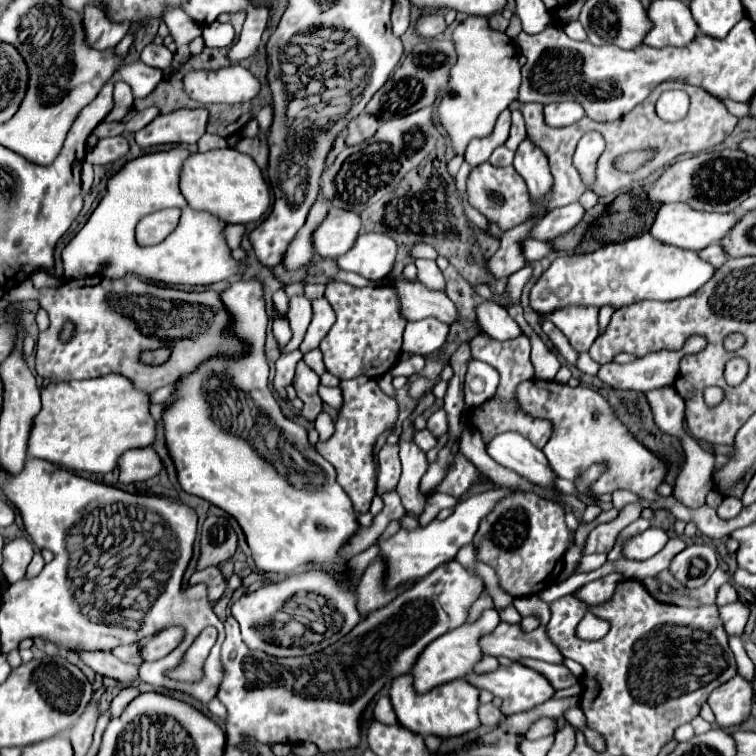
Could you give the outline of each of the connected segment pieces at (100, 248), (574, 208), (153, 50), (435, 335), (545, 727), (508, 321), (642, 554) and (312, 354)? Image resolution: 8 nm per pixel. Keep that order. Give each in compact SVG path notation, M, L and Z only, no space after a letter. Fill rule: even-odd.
M172 149L172 151L162 151L162 153L148 153L140 159L128 161L114 177L110 177L106 195L86 221L86 225L76 233L76 237L62 249L62 263L64 263L64 277L66 279L86 279L92 275L104 275L104 277L114 277L120 279L126 273L136 273L140 277L146 277L156 283L164 285L212 285L218 281L224 281L228 277L234 277L240 273L240 261L232 257L232 251L226 243L224 229L228 223L208 211L196 211L188 207L182 191L180 191L180 175L184 161L190 157L186 149ZM178 207L182 211L180 221L176 229L158 245L152 247L140 247L134 239L134 227L136 223L160 209L170 209Z
M570 203L566 207L552 209L546 213L540 223L532 229L532 237L540 241L552 241L568 231L572 231L584 217L584 207L580 203Z
M156 43L146 45L140 57L144 63L148 63L150 67L156 67L160 71L166 71L170 67L170 61L172 61L172 53L164 45L156 45Z
M428 317L406 325L402 351L432 353L440 349L446 343L446 339L448 339L448 325L434 317Z
M540 717L538 721L534 721L528 729L528 741L534 741L534 739L542 739L542 737L548 737L556 733L556 721L550 719L550 717Z
M482 303L478 309L478 319L482 329L498 341L510 341L522 335L520 325L506 313L506 309L498 303Z
M650 527L648 531L622 541L622 557L636 559L636 561L650 559L652 555L656 555L666 545L666 541L668 541L666 531Z
M318 349L308 351L308 353L304 355L304 363L306 363L306 365L308 365L316 375L326 373L326 367L324 367L324 363L322 363L322 355L320 355L320 351L318 351Z

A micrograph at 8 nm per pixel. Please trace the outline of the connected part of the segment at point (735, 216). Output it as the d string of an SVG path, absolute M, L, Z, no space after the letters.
M668 203L660 207L650 233L662 243L700 251L712 243L722 241L740 219L742 219L740 213L708 213L708 211L698 211L686 203Z

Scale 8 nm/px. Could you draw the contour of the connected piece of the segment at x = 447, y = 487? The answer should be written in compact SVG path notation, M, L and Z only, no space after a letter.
M456 453L454 461L448 465L448 471L446 471L442 483L436 487L436 491L446 493L446 495L454 495L460 499L474 485L486 483L486 481L488 481L488 477L484 473L480 473L478 467L468 457L464 457L462 453Z

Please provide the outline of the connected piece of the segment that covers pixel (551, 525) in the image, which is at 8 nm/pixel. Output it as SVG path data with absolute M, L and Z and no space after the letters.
M512 491L504 499L500 499L494 509L480 521L480 529L474 539L474 547L478 553L478 559L486 565L490 565L496 575L500 587L510 593L512 597L528 597L538 595L540 591L548 589L552 583L558 581L562 569L564 569L564 553L570 541L570 531L564 523L564 511L560 511L558 503L552 503L536 493L530 491Z

